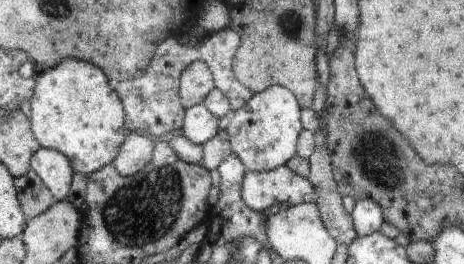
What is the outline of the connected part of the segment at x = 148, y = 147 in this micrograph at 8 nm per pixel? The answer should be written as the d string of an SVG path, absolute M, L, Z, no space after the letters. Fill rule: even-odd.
M133 131L128 134L119 158L113 163L124 177L132 176L142 171L152 161L152 140L142 133Z

